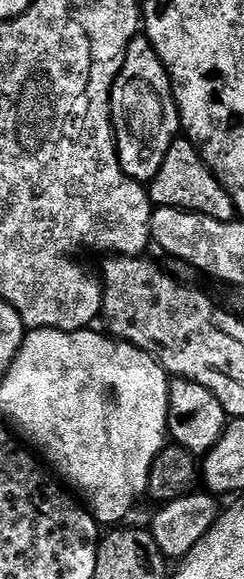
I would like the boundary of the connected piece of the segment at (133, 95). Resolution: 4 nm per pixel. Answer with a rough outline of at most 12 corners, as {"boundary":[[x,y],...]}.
{"boundary":[[137,35],[112,85],[127,177],[151,183],[178,139],[168,68]]}

